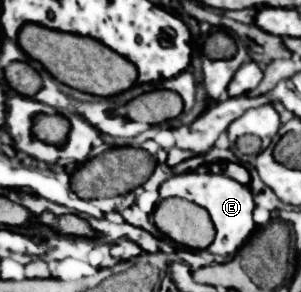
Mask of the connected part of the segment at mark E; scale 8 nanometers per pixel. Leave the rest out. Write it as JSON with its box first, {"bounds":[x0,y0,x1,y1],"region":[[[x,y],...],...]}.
{"bounds":[160,172,256,256],"region":[[[186,172],[186,174],[170,176],[160,186],[160,198],[170,198],[170,196],[184,198],[184,200],[194,202],[208,210],[208,214],[214,222],[214,228],[216,228],[216,238],[214,238],[212,246],[208,246],[208,250],[212,254],[220,254],[220,256],[234,254],[246,242],[246,238],[252,234],[252,230],[256,228],[256,224],[252,220],[252,210],[254,210],[252,192],[248,190],[248,186],[242,186],[240,182],[236,182],[224,174]]]}

